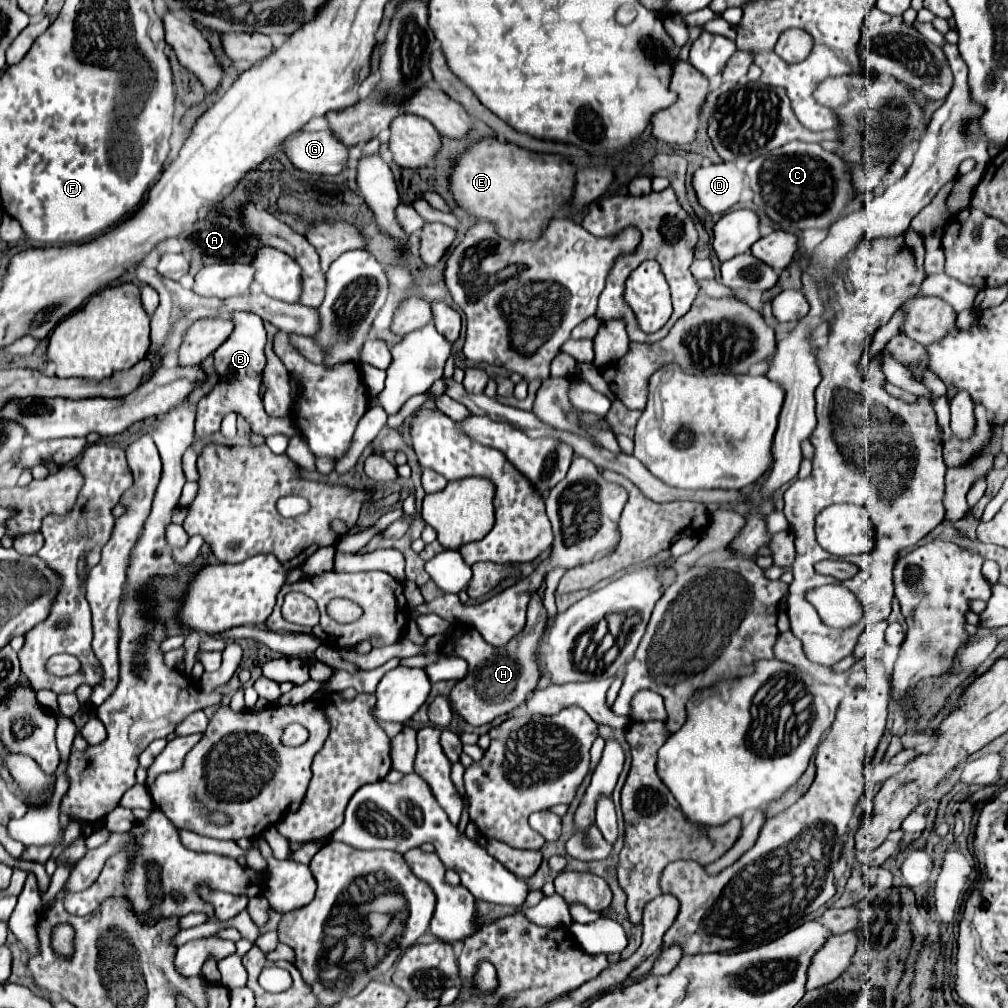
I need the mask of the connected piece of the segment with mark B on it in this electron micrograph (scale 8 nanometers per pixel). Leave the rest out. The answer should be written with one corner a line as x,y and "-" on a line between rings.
235,312
235,330
233,334
215,350
215,370
219,376
219,382
211,388
211,392
199,400
197,404
197,424
195,424
195,436
197,438
207,438
219,430
219,422
223,416
229,412
235,412
237,416
245,418
247,424
251,426
253,434
261,436
271,436
271,434
285,434
293,436
293,422
289,418
271,418
263,410
263,402
259,396
261,390
261,370
265,368
265,328
263,320
255,314
247,312

